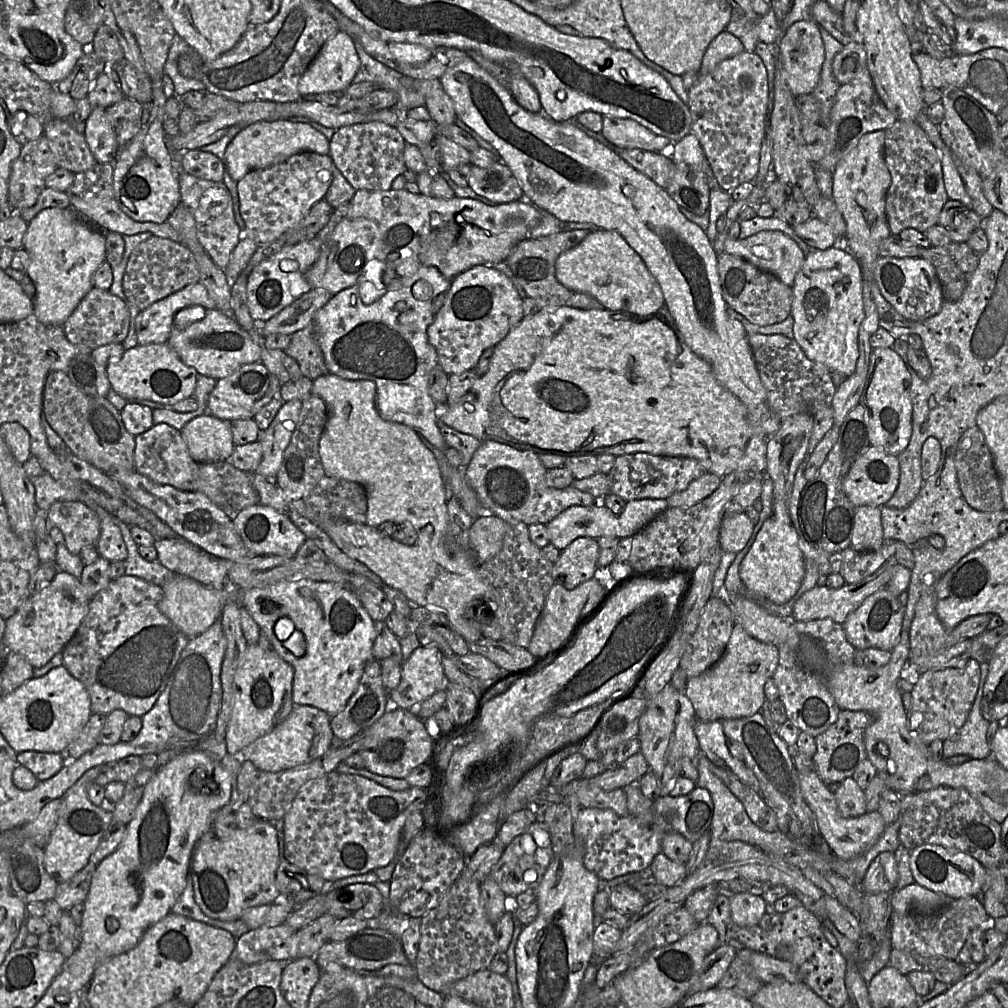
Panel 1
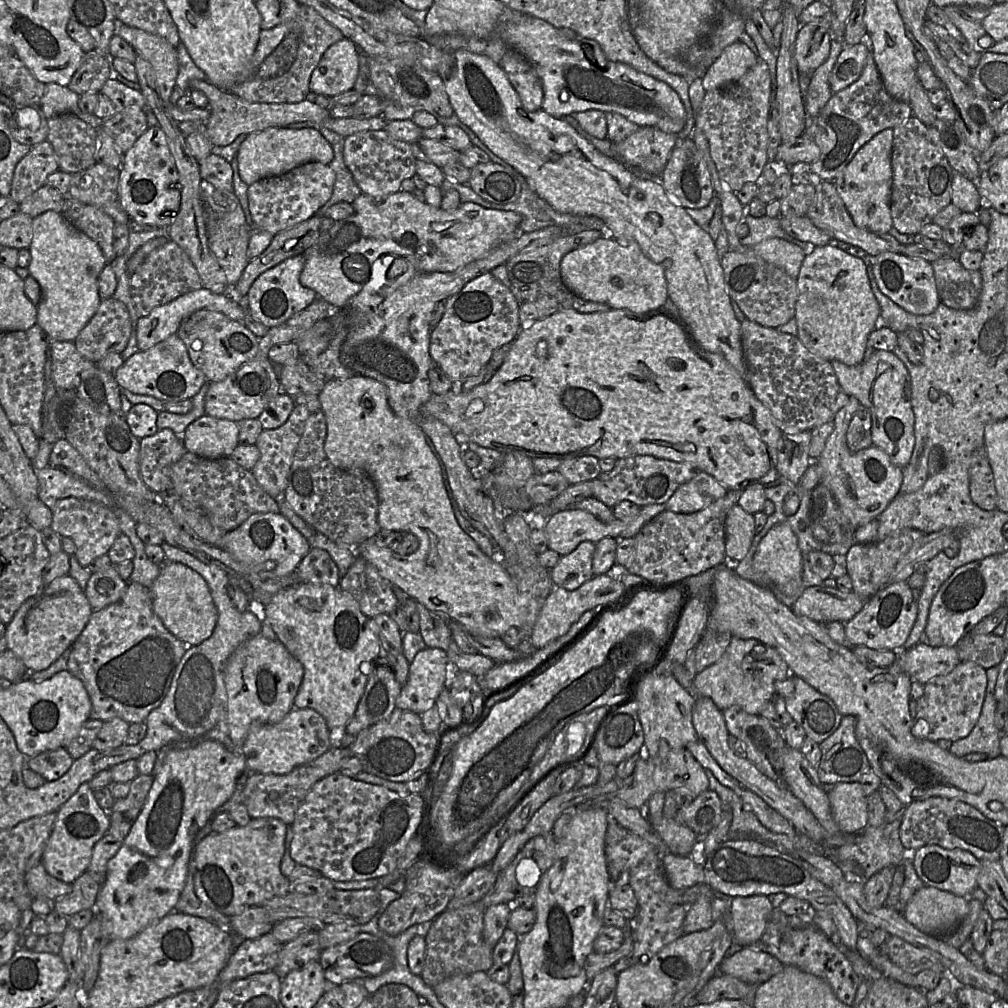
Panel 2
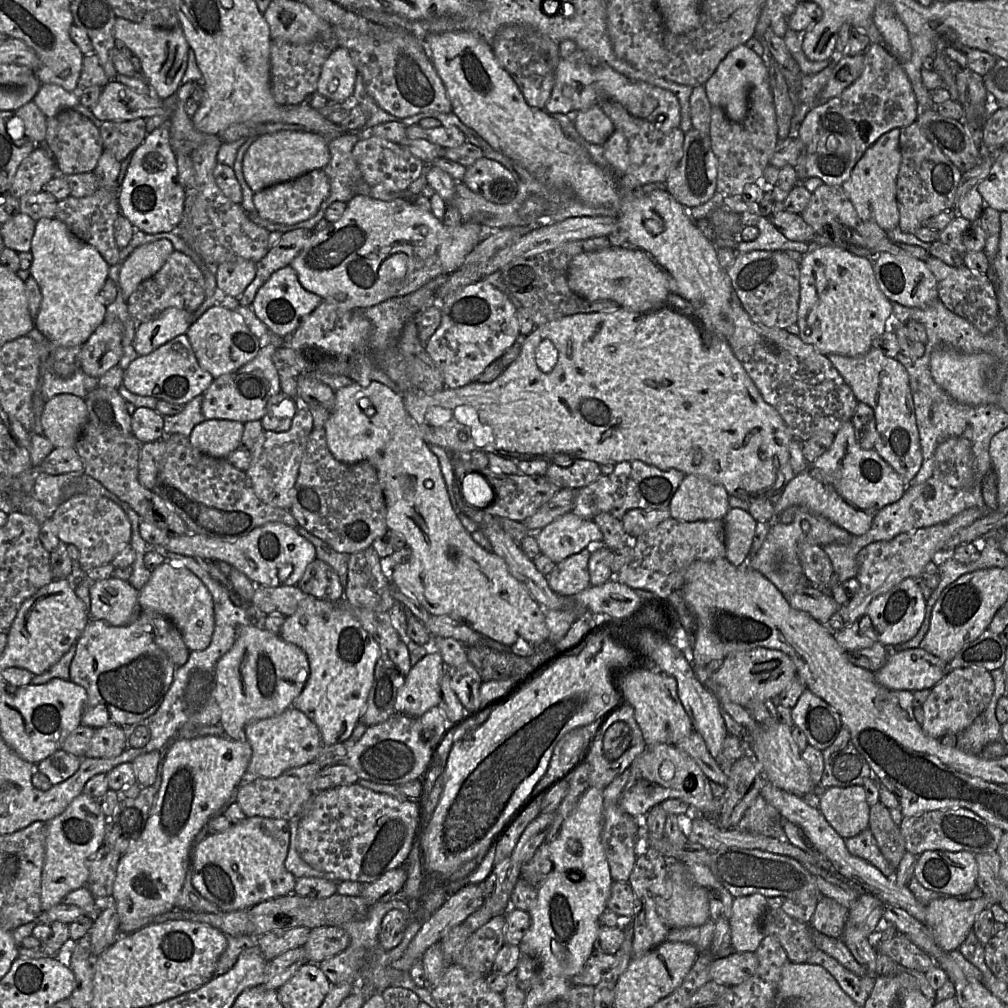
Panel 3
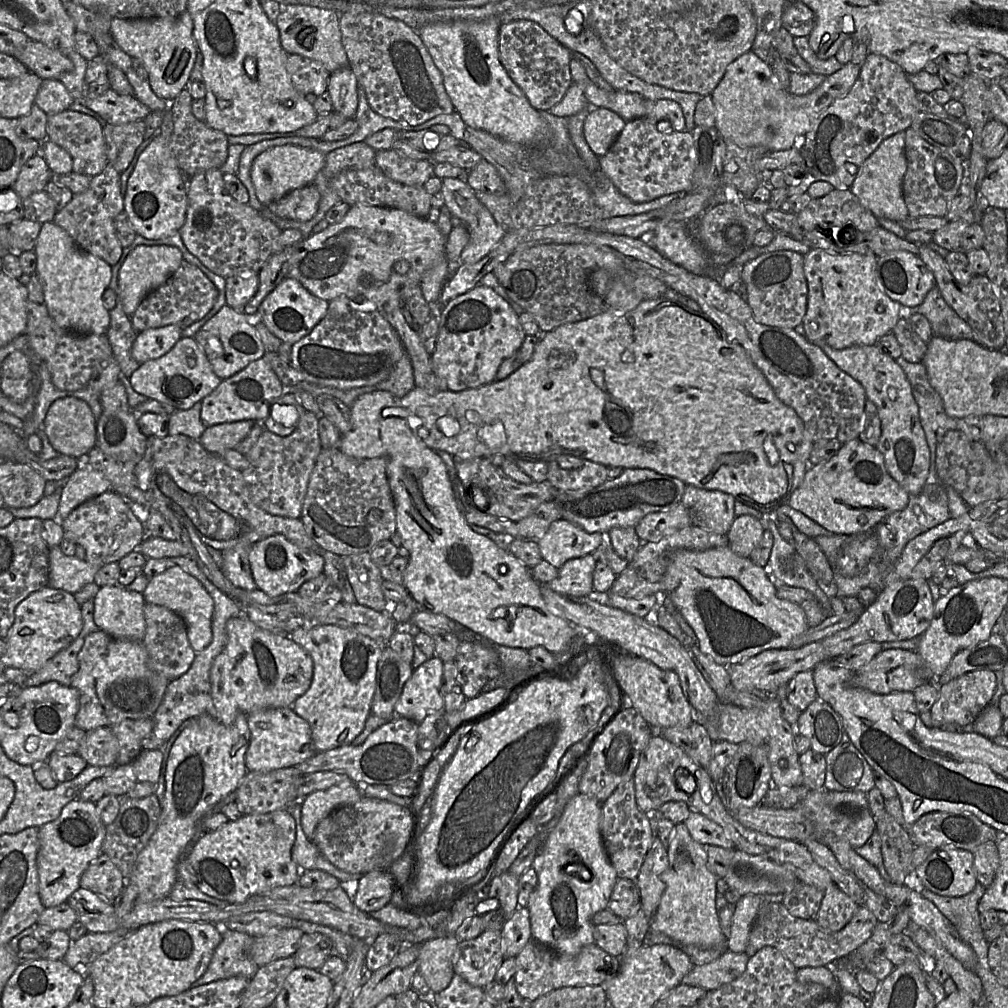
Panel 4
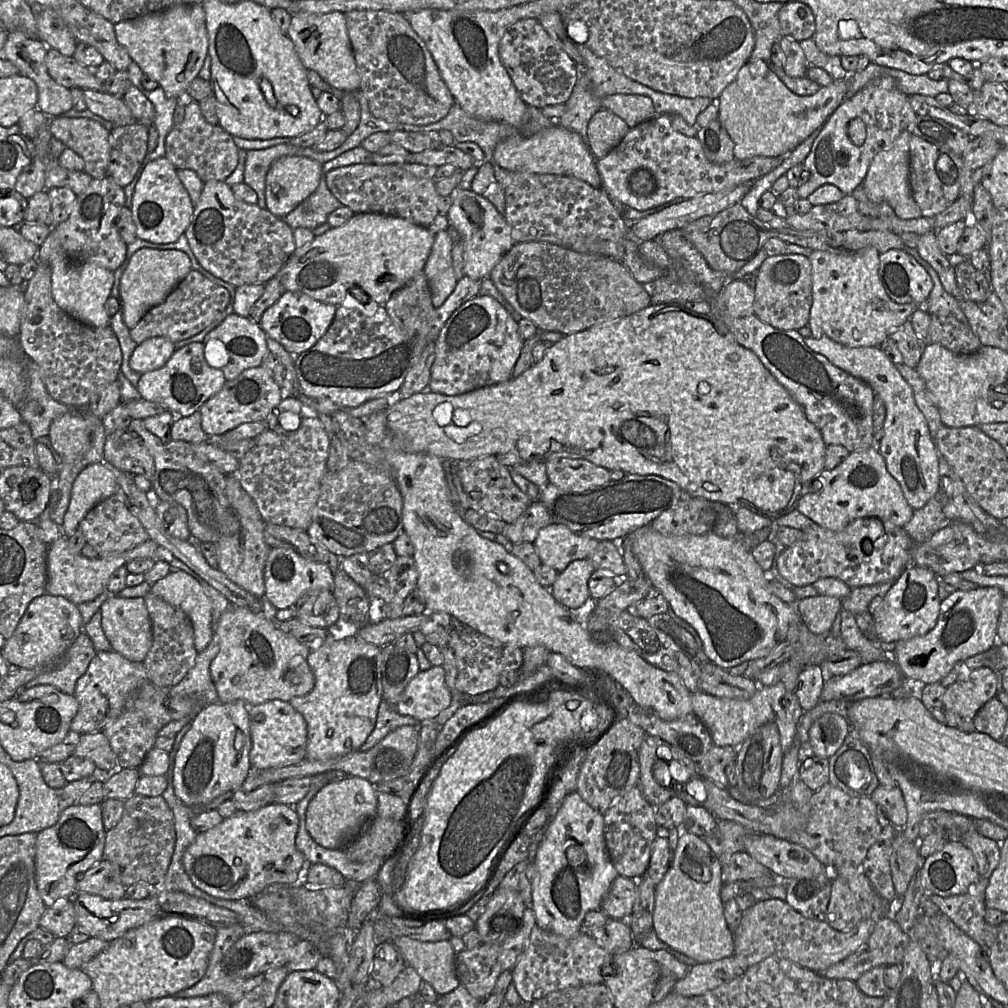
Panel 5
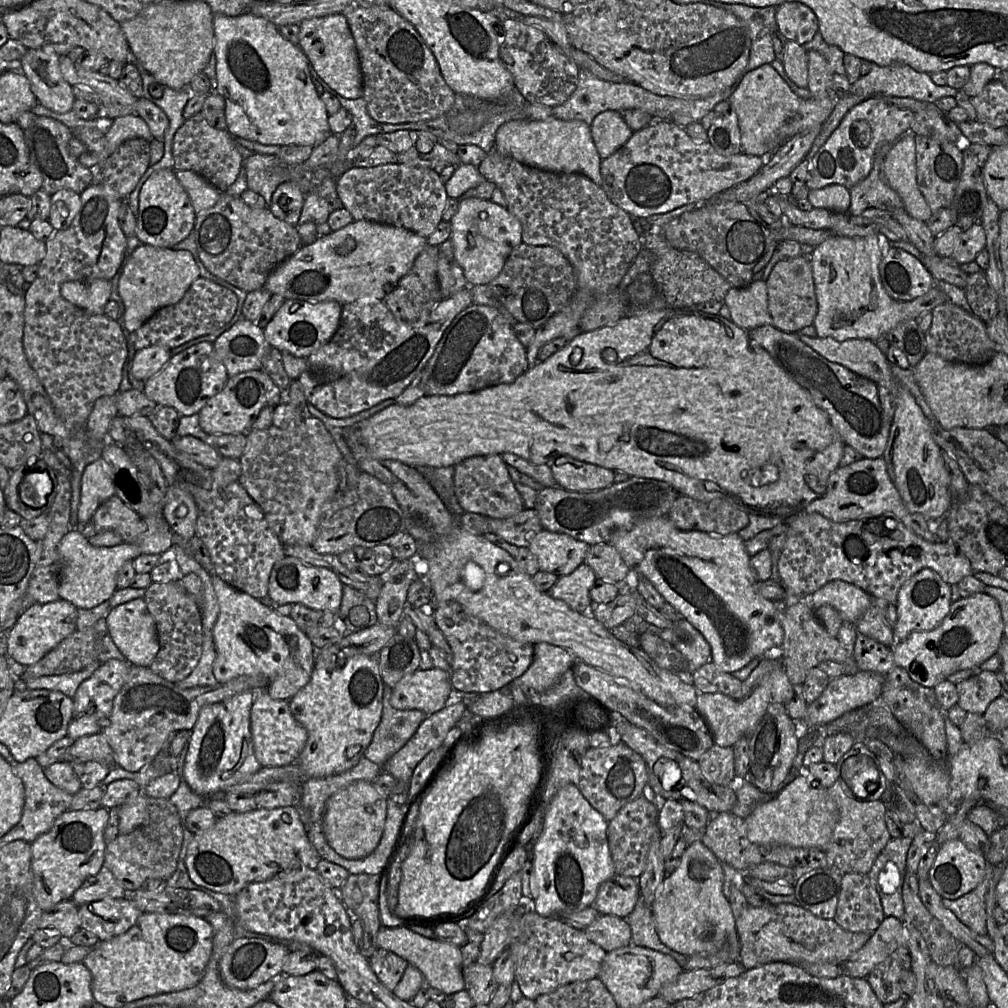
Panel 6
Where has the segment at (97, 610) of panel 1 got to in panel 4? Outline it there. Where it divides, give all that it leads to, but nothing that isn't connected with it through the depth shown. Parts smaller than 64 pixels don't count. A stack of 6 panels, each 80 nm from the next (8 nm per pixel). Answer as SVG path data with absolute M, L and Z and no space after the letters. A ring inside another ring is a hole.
M98 629L85 637L78 654L79 668L72 677L72 687L80 692L80 707L74 726L86 732L112 727L123 720L138 720L154 715L162 703L170 680L148 666L148 654L142 641L114 638Z

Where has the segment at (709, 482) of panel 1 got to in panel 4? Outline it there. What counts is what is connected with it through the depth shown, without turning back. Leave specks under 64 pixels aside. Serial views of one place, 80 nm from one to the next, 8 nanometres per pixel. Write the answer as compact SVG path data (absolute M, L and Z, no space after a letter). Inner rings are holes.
M686 485L681 503L689 511L693 526L727 535L735 519L735 498L718 490Z

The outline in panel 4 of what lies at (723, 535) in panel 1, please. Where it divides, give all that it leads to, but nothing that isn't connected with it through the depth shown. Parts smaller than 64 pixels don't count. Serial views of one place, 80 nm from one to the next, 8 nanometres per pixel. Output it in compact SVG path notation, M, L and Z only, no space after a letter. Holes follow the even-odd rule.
M751 515L735 517L727 533L728 546L736 555L749 558L760 542L763 530L760 521Z

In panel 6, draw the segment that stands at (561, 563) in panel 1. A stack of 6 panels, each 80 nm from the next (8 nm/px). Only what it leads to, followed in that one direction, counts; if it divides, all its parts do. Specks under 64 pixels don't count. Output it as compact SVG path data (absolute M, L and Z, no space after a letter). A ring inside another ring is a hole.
M583 562L571 574L559 577L547 593L555 599L564 601L574 611L588 613L592 603L590 589L593 587L596 579L595 572Z

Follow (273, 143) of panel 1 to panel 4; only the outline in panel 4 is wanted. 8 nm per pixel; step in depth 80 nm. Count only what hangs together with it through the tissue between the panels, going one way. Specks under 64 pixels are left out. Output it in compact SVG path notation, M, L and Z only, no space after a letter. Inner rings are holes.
M293 144L274 146L265 150L255 158L251 169L258 199L264 206L268 206L288 192L314 183L325 162L326 155L320 151Z

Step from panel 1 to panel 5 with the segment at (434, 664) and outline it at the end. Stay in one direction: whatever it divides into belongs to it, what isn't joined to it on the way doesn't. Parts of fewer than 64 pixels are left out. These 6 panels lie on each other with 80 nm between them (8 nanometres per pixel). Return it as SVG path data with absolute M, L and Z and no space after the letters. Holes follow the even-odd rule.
M431 666L428 670L419 670L411 679L395 709L403 716L422 722L434 719L452 701L453 694L445 683L443 667Z

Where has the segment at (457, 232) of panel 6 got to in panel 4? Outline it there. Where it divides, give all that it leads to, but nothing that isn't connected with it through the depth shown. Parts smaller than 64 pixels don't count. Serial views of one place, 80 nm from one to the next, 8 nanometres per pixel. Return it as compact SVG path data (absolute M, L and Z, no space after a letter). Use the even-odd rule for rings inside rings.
M443 178L440 195L451 216L459 219L469 233L469 241L460 257L461 263L473 264L480 261L501 241L507 228L495 221L490 211L478 200L475 191L462 179Z

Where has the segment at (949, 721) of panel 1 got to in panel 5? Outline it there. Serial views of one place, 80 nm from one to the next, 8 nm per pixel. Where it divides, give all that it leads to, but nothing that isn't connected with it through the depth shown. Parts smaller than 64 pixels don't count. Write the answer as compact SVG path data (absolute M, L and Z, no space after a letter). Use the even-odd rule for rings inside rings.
M981 667L963 680L946 686L943 695L944 711L953 711L963 720L973 720L978 711L997 696L997 678L991 668Z

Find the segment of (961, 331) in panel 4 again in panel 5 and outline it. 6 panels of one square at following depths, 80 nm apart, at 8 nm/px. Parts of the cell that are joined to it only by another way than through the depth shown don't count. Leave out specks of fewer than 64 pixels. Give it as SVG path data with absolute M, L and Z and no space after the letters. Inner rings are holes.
M922 258L921 265L926 269L933 281L933 288L923 308L929 314L953 315L958 320L967 322L960 308L959 300L946 292L941 284L939 275L933 267Z

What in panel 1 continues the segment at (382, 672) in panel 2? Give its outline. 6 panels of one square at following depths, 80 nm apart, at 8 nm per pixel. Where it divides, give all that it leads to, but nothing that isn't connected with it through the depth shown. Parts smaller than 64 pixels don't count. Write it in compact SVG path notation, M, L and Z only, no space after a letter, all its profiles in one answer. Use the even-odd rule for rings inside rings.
M378 660L370 661L346 707L330 717L334 737L347 741L360 734L390 710L389 692L383 686Z

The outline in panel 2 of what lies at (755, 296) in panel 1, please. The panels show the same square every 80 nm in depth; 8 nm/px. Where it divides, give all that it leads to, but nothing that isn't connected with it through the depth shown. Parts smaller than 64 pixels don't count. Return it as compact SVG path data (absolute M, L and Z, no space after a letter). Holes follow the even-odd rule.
M751 249L746 251L728 251L720 259L720 265L724 272L726 290L730 298L735 301L747 319L764 327L777 328L795 316L795 303L798 296L797 279L790 277L781 268L766 262L753 253Z

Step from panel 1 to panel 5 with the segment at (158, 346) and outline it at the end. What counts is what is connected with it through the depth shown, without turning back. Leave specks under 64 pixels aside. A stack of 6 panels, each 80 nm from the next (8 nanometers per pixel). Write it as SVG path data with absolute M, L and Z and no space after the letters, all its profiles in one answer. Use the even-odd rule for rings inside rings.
M193 342L175 350L163 367L141 374L135 387L143 399L159 403L176 416L188 416L200 410L202 404L216 394L226 381L223 371L208 363L205 344Z

